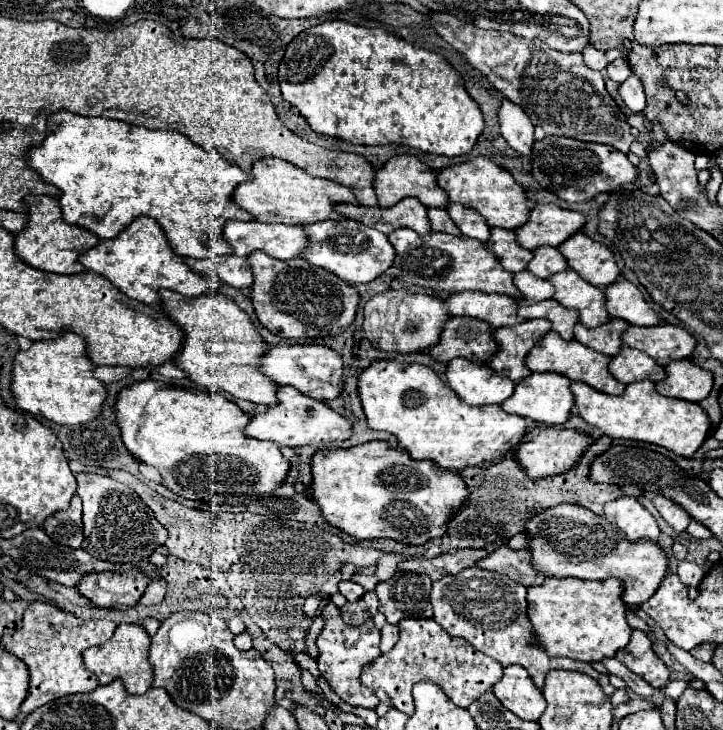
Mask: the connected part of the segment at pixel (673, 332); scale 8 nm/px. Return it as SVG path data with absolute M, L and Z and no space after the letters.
M669 323L653 327L631 325L621 333L621 341L627 347L647 353L661 367L675 359L687 359L695 349L695 337L681 325Z

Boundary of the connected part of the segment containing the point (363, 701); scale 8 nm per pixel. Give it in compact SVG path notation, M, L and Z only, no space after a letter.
M327 603L321 609L321 617L325 621L323 631L317 637L317 647L319 647L319 671L325 677L325 681L331 685L331 689L351 707L361 707L361 709L375 709L379 705L379 699L375 693L367 687L361 685L359 675L365 663L373 661L375 657L381 655L379 641L381 641L381 631L375 627L373 619L367 619L363 625L347 625L341 619L341 609L335 603Z

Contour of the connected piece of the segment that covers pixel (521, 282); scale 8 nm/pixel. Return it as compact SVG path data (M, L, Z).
M527 269L515 273L513 283L523 295L521 299L517 299L517 305L533 305L533 303L539 303L543 299L553 297L553 285L549 281L545 281L545 279L537 279Z

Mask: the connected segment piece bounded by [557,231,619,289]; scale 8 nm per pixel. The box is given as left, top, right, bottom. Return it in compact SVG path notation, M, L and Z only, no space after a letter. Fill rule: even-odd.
M581 231L561 243L557 249L567 259L569 267L583 275L595 287L605 289L619 275L613 253L603 243L589 239Z

